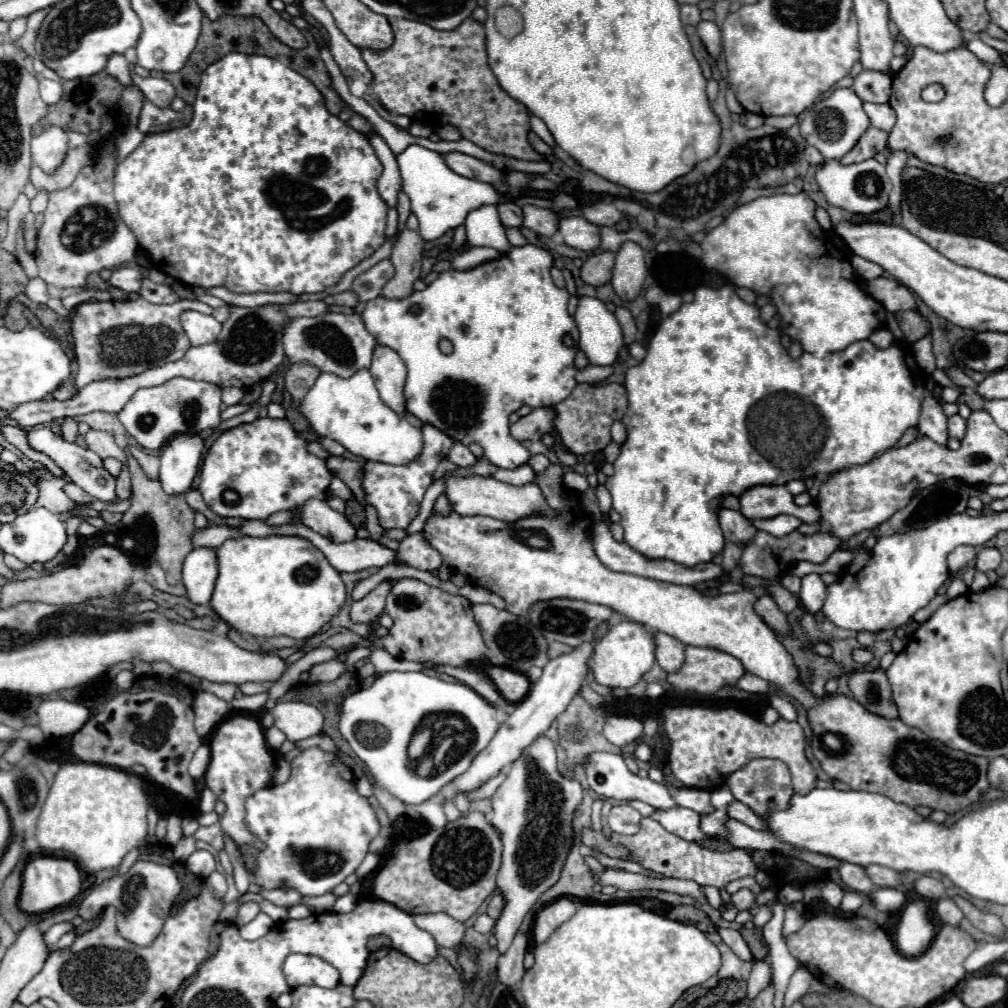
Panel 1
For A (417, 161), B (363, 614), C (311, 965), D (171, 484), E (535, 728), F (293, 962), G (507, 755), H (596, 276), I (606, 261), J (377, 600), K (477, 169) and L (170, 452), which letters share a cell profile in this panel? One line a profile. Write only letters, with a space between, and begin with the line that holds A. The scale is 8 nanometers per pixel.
A
B J
C F
D L
E G
H I
K

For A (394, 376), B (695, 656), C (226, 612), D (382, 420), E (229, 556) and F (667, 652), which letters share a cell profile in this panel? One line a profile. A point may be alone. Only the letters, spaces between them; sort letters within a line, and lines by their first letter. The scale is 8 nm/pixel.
A
B
C E
D
F

